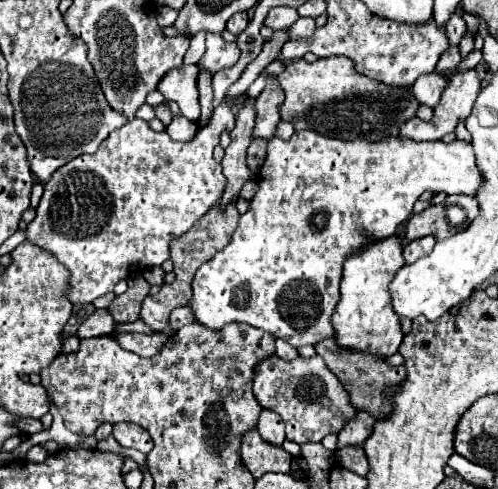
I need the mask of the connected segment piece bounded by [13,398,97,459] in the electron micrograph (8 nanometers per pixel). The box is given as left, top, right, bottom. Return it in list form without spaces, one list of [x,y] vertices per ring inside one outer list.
[[[51,398],[50,402],[50,414],[53,415],[53,423],[49,429],[41,431],[41,433],[35,433],[27,439],[23,439],[23,445],[19,449],[13,451],[13,455],[17,459],[25,459],[25,453],[31,445],[35,443],[47,443],[47,441],[55,441],[59,447],[89,447],[89,449],[95,449],[97,447],[97,441],[93,437],[79,437],[79,435],[73,435],[65,425],[63,425],[63,419],[59,415],[59,410],[55,407]]]

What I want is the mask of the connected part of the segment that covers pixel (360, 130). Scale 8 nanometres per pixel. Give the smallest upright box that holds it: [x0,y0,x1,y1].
[279,57,421,141]

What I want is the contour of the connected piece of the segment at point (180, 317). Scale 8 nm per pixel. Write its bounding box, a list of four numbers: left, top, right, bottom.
[169,305,193,331]

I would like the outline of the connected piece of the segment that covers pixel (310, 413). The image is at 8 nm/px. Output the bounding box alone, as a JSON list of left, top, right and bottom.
[253,355,355,445]

